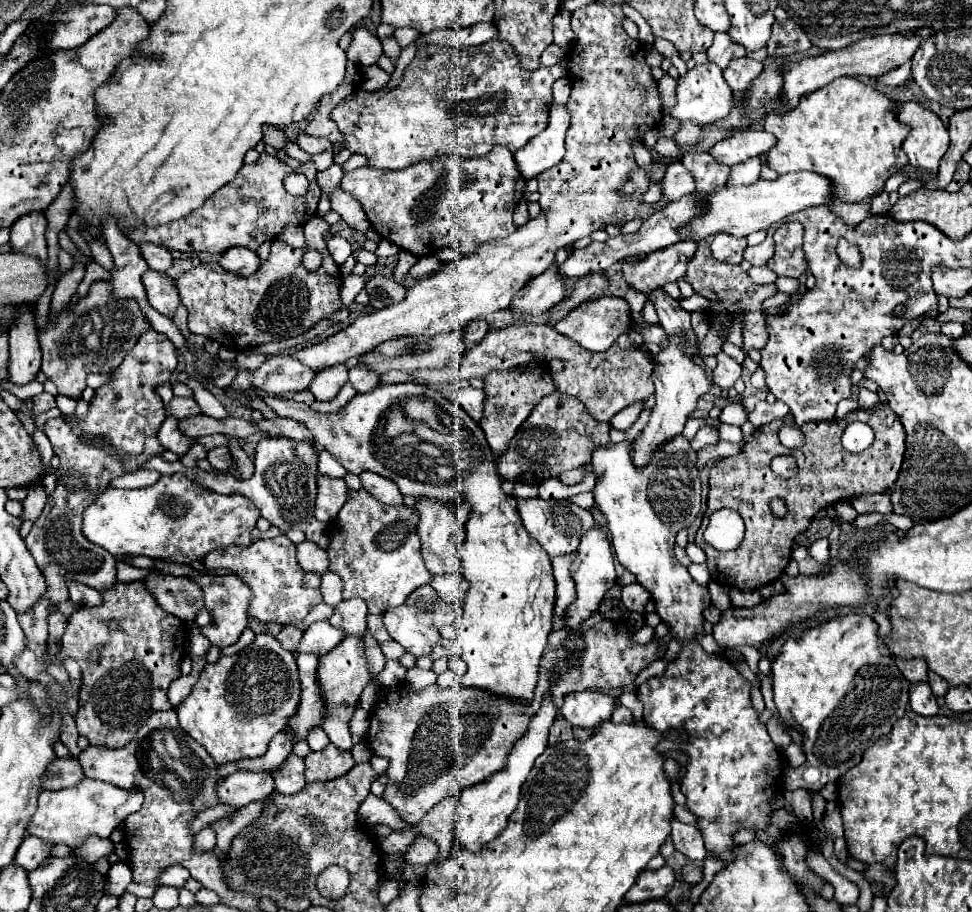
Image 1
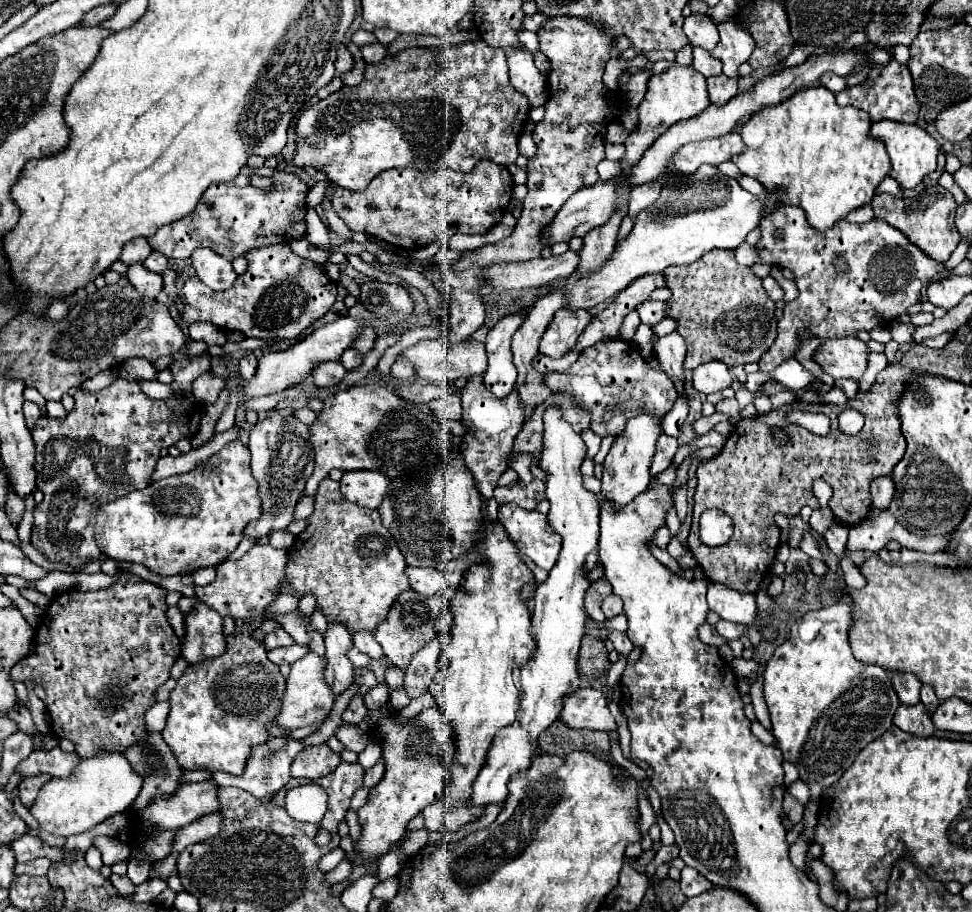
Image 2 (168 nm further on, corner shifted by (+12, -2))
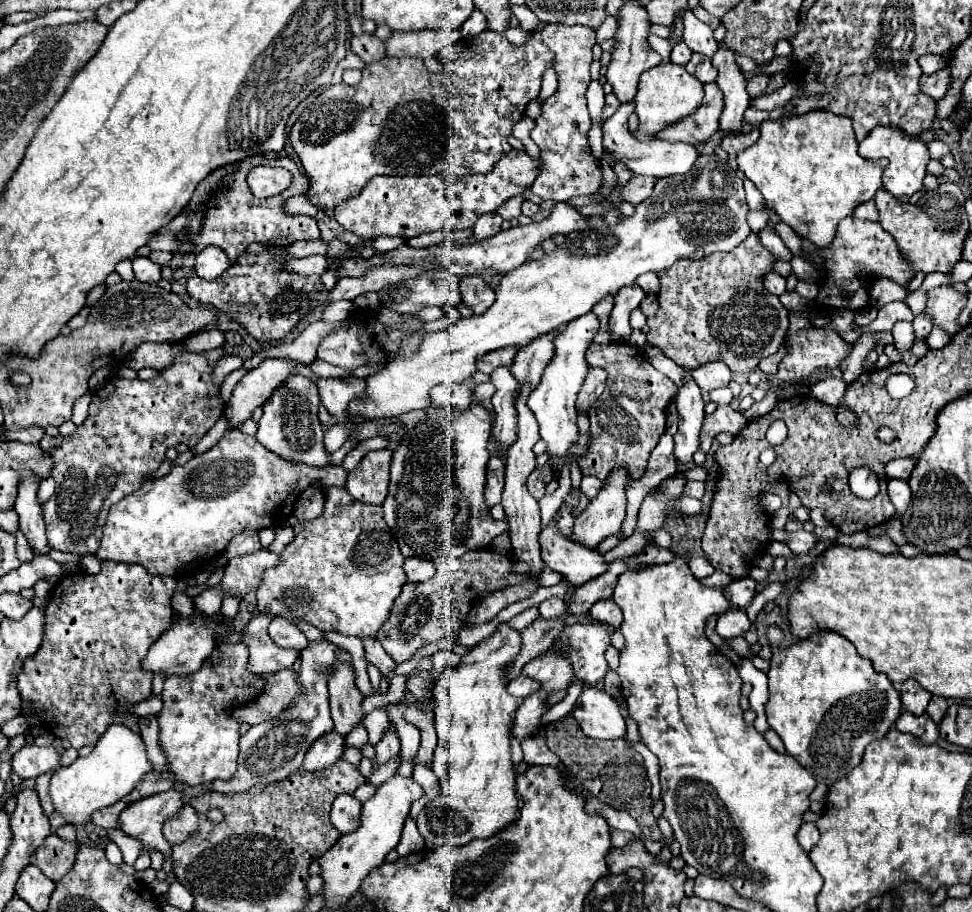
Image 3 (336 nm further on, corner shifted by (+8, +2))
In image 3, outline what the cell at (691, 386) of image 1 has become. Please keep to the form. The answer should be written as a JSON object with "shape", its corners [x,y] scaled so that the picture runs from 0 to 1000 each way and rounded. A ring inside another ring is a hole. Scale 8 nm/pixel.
{"shape":[[[635,511],[616,542],[604,553],[604,557],[592,570],[590,590],[606,601],[612,601],[620,590],[639,583],[639,575],[645,559],[643,533],[649,529],[645,511]]]}

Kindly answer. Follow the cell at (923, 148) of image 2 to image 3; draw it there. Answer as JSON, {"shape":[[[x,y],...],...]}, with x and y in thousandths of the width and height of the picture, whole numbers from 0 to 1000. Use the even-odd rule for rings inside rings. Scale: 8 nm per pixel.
{"shape":[[[900,138],[900,143],[896,143],[896,147],[892,147],[892,151],[884,156],[884,169],[888,173],[898,173],[898,175],[913,173],[915,175],[913,184],[908,186],[908,204],[925,219],[931,219],[948,208],[950,195],[954,191],[952,184],[954,184],[954,178],[958,175],[956,158],[948,149],[929,145],[925,138]]]}

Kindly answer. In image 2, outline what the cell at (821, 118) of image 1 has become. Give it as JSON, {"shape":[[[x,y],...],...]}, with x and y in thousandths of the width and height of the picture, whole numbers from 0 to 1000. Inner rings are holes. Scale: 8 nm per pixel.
{"shape":[[[847,94],[824,99],[783,125],[787,129],[775,125],[762,138],[760,147],[769,162],[754,178],[762,191],[775,193],[787,208],[799,211],[803,224],[824,226],[830,243],[843,254],[853,252],[876,230],[894,224],[900,206],[917,186],[908,156],[894,151],[896,132],[892,123],[863,116],[859,103]]]}

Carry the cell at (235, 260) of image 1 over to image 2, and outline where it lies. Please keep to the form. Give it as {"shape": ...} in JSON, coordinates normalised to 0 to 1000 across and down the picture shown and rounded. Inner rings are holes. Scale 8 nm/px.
{"shape":[[[205,272],[197,279],[197,292],[201,294],[205,307],[217,318],[234,318],[242,311],[244,300],[229,281],[221,279],[217,272]]]}

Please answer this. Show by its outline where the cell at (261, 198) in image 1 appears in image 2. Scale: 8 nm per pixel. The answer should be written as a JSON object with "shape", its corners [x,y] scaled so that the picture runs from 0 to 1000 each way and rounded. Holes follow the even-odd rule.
{"shape":[[[250,182],[246,193],[240,200],[217,202],[209,217],[203,221],[199,235],[164,250],[159,259],[153,261],[157,274],[170,279],[172,283],[194,283],[203,272],[217,272],[219,276],[227,279],[231,285],[240,287],[244,281],[250,281],[258,272],[266,270],[281,270],[281,268],[297,268],[314,259],[314,215],[318,204],[299,189],[266,184],[260,186]],[[256,193],[277,193],[285,200],[281,211],[273,213],[256,202]]]}

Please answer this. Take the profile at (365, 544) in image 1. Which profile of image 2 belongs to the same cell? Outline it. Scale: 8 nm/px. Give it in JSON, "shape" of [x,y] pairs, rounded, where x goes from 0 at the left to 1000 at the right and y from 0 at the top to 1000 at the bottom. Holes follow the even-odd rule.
{"shape":[[[334,524],[324,542],[324,559],[316,570],[316,579],[297,603],[295,636],[287,649],[303,651],[306,656],[322,651],[336,682],[355,684],[359,695],[369,691],[386,693],[406,656],[421,645],[417,621],[406,592],[390,572],[390,561],[361,553],[351,542],[349,529]]]}

